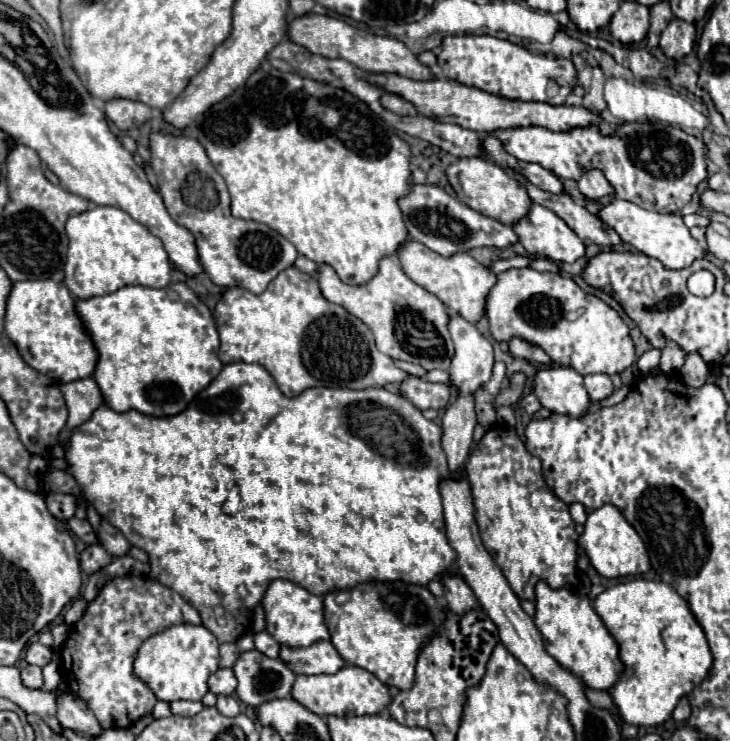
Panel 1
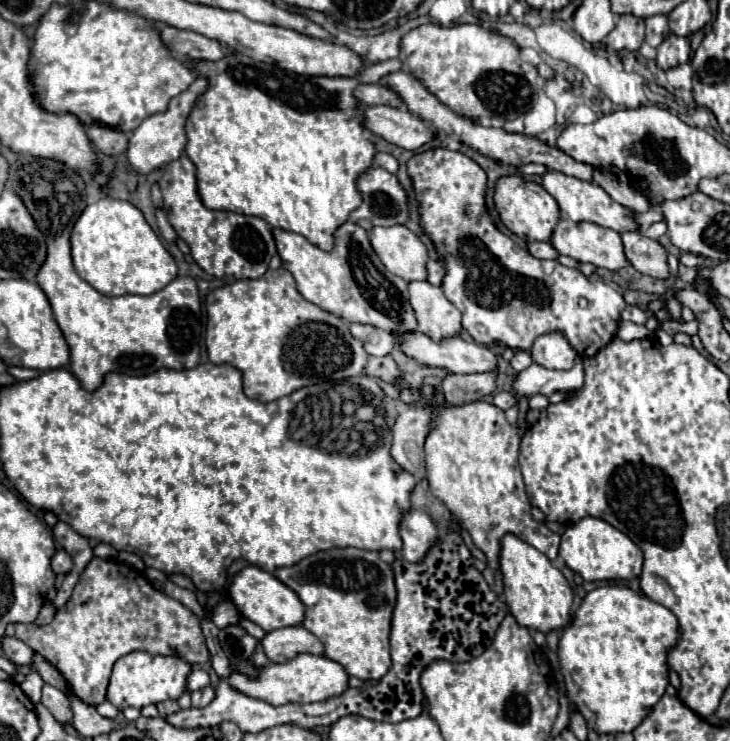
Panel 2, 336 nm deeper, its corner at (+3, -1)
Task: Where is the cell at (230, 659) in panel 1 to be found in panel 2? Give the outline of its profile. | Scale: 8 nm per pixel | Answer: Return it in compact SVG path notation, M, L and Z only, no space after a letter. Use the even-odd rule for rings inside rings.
M193 669L191 675L189 675L189 683L187 683L187 689L189 691L197 691L201 687L205 687L209 683L209 675L201 669Z

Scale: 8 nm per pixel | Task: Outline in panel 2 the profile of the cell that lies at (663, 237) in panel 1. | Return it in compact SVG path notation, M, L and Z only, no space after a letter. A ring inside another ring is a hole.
M549 171L543 175L543 187L555 197L561 213L565 213L571 221L589 221L589 223L597 223L601 227L613 229L617 233L625 233L625 231L637 231L639 223L635 221L635 213L631 209L627 209L625 205L615 203L599 185L589 183L589 181L581 181L577 177L567 177L563 173L557 171Z

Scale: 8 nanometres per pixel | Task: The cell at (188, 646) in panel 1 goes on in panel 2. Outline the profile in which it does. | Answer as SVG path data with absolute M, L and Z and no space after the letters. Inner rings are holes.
M133 651L115 663L111 683L107 689L107 701L111 701L117 709L123 711L127 707L141 709L149 703L179 699L187 691L189 673L191 673L191 665L179 657L151 655L147 651Z

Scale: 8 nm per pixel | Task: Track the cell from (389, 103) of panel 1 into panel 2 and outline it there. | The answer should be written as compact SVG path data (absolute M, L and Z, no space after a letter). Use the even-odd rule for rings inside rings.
M361 83L355 91L357 101L363 105L375 107L375 105L389 105L389 107L405 107L403 99L387 85L383 83Z

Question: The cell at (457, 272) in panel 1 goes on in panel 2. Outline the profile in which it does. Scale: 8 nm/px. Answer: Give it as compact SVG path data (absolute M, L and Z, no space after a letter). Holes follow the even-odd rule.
M405 225L373 227L371 245L381 263L405 281L427 281L429 253L421 239Z

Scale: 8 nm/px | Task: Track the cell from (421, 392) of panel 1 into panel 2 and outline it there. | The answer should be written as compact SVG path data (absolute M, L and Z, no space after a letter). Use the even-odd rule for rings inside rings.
M445 375L441 381L441 393L447 405L465 405L471 401L481 401L495 393L495 375Z

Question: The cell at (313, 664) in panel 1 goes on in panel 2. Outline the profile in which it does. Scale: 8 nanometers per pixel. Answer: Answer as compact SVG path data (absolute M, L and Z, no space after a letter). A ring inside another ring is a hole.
M301 625L271 631L261 639L261 645L271 663L287 663L301 653L323 655L321 641Z

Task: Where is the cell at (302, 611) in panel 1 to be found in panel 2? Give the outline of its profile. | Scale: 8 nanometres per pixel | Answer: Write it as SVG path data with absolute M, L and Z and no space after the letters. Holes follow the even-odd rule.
M253 565L243 567L235 575L233 585L229 587L229 595L231 595L231 601L235 603L237 611L243 617L257 623L267 633L281 629L281 627L301 625L305 619L305 607L303 607L299 595L293 589L289 589L285 583L281 583L275 575L271 575L259 567L253 567Z

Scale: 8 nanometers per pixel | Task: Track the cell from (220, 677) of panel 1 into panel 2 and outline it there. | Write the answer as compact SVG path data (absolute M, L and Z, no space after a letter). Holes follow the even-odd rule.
M207 685L207 687L191 693L193 707L205 707L205 705L209 705L213 699L215 699L215 689L213 689L211 685Z

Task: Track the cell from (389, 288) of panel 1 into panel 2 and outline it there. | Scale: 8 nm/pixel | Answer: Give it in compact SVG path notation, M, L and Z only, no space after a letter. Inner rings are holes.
M347 221L335 231L335 249L331 253L311 245L303 235L273 229L277 251L283 267L293 273L299 293L313 305L349 321L361 325L373 325L387 331L393 337L419 331L415 311L409 305L407 281L389 273L377 253L373 251L363 227Z

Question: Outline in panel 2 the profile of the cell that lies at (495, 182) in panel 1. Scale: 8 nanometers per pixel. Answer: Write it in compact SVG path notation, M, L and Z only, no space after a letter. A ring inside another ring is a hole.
M505 175L495 183L495 209L503 221L503 225L521 239L527 241L547 241L553 233L553 227L559 219L557 201L535 181L527 181L521 175Z

